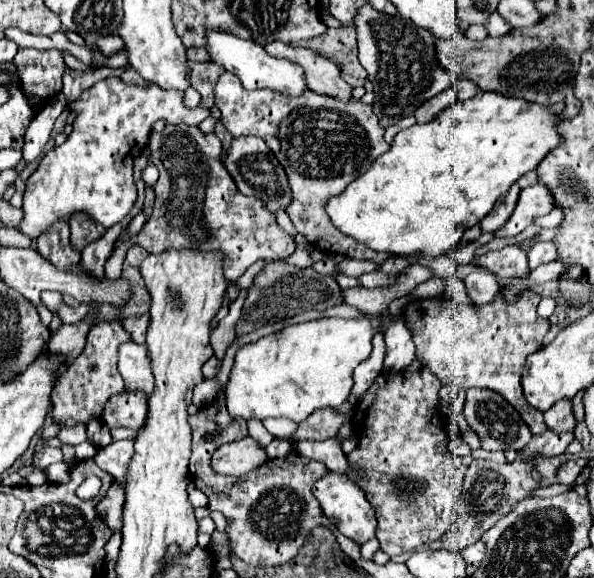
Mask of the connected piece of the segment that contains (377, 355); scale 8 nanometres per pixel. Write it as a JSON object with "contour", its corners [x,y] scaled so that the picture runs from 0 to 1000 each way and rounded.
{"contour":[[[633,576],[626,597],[630,597],[630,607],[626,607],[623,621],[613,625],[613,628],[606,628],[599,635],[599,642],[596,642],[596,670],[593,670],[593,680],[586,687],[586,694],[589,694],[593,704],[606,694],[609,680],[626,666],[626,659],[633,656],[633,649],[643,642],[643,625],[646,625],[646,611],[650,611],[646,580]]]}

